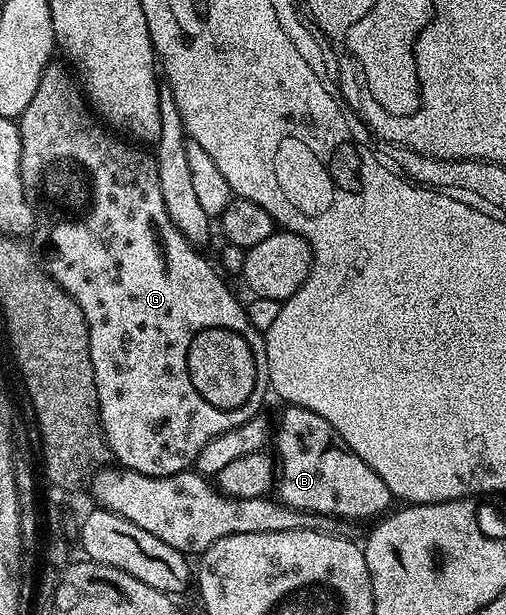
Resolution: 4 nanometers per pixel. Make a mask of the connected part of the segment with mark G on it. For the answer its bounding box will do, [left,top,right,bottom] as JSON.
[18,64,270,478]

